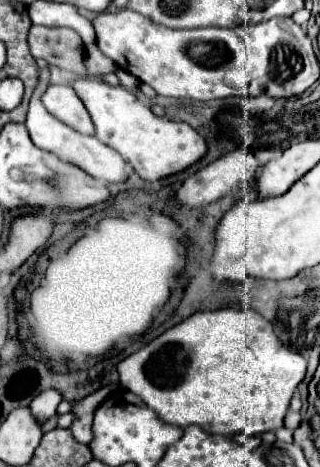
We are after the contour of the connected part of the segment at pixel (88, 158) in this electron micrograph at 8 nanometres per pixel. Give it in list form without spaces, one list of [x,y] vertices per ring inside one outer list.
[[[43,67],[39,69],[39,81],[37,81],[37,87],[35,87],[35,93],[31,97],[31,103],[29,103],[29,113],[27,113],[27,129],[29,129],[29,135],[31,135],[31,141],[45,149],[45,151],[51,151],[55,153],[57,157],[61,157],[63,161],[69,161],[73,165],[79,165],[83,171],[87,171],[89,175],[93,175],[95,179],[101,179],[105,183],[123,183],[127,181],[129,177],[129,167],[125,163],[125,159],[113,151],[111,147],[103,145],[101,141],[97,141],[97,137],[89,137],[89,135],[81,135],[77,133],[75,129],[67,127],[65,123],[61,123],[59,119],[55,119],[53,115],[49,115],[49,111],[45,109],[45,105],[41,103],[41,97],[45,93],[45,89],[49,87],[49,67]]]

